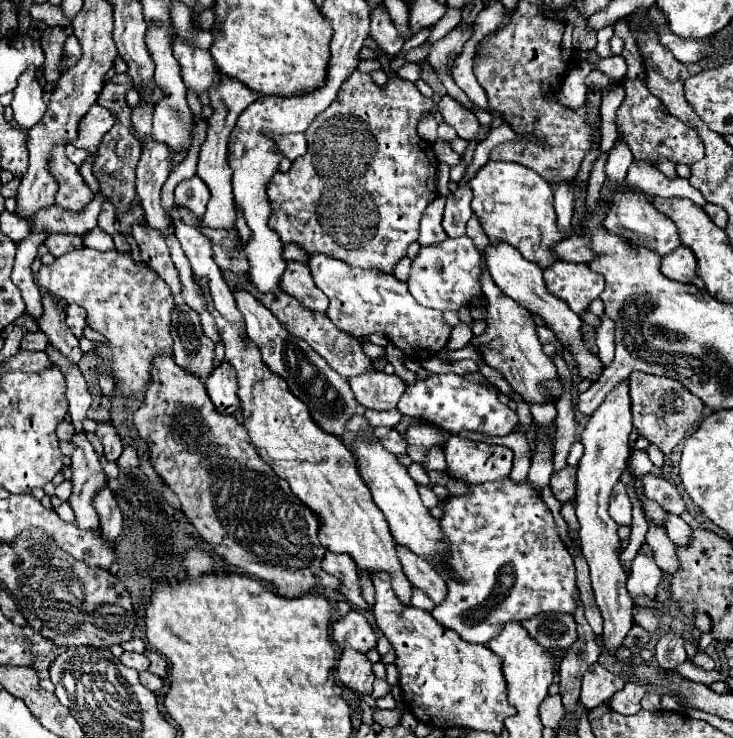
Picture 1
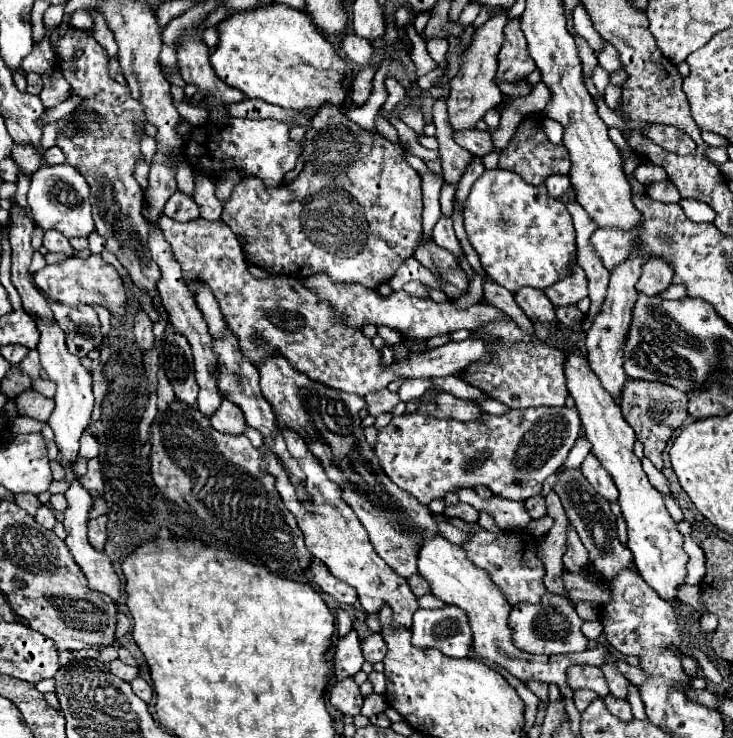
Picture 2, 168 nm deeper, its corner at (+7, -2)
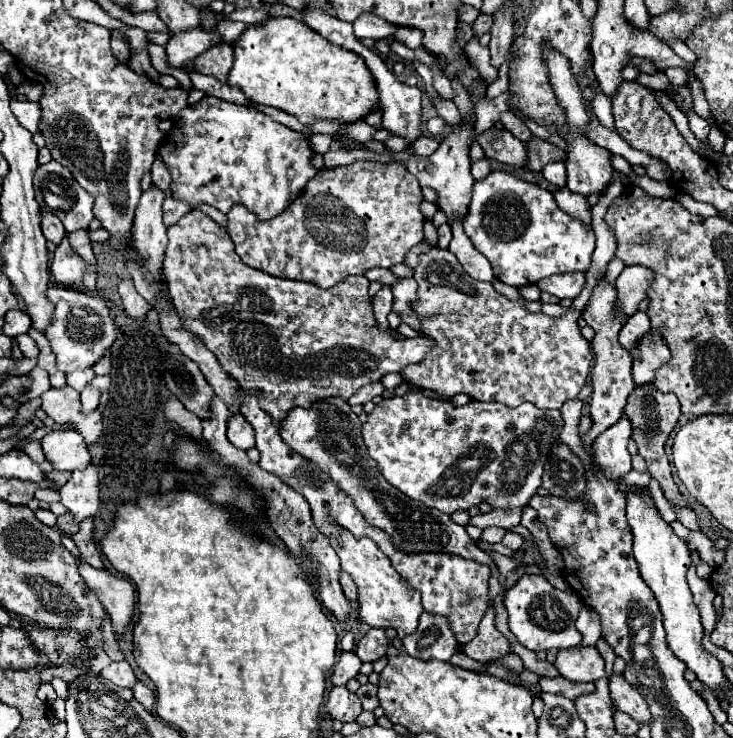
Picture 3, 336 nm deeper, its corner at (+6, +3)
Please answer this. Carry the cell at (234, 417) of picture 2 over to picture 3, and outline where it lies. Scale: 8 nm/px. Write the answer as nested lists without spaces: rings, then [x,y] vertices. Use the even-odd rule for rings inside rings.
[[[231,414],[227,424],[227,438],[241,450],[249,450],[255,446],[253,426],[241,414]]]

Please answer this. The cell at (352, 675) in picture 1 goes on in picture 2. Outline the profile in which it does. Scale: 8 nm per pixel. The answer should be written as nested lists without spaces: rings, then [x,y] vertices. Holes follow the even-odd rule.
[[[352,677],[338,681],[330,693],[330,703],[344,715],[356,717],[362,709],[362,693]]]

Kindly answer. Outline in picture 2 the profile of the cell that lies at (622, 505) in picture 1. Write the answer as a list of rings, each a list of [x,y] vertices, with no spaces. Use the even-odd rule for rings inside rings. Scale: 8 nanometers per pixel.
[[[592,453],[582,461],[580,465],[584,477],[590,481],[590,485],[608,501],[616,501],[618,499],[618,489],[612,481],[612,477],[608,475],[608,471],[600,465],[598,457],[594,457]]]

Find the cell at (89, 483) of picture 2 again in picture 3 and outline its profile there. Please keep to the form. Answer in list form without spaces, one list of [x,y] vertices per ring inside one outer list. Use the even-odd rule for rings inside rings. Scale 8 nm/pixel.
[[[91,462],[85,470],[75,470],[71,480],[61,486],[59,494],[61,502],[67,506],[67,510],[75,516],[77,522],[87,516],[93,516],[101,506],[97,466]]]

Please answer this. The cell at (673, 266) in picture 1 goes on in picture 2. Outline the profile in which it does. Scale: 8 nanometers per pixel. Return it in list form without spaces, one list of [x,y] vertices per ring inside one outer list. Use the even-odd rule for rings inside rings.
[[[648,259],[642,265],[642,277],[636,283],[636,291],[644,295],[658,295],[672,283],[672,267],[662,259]]]

